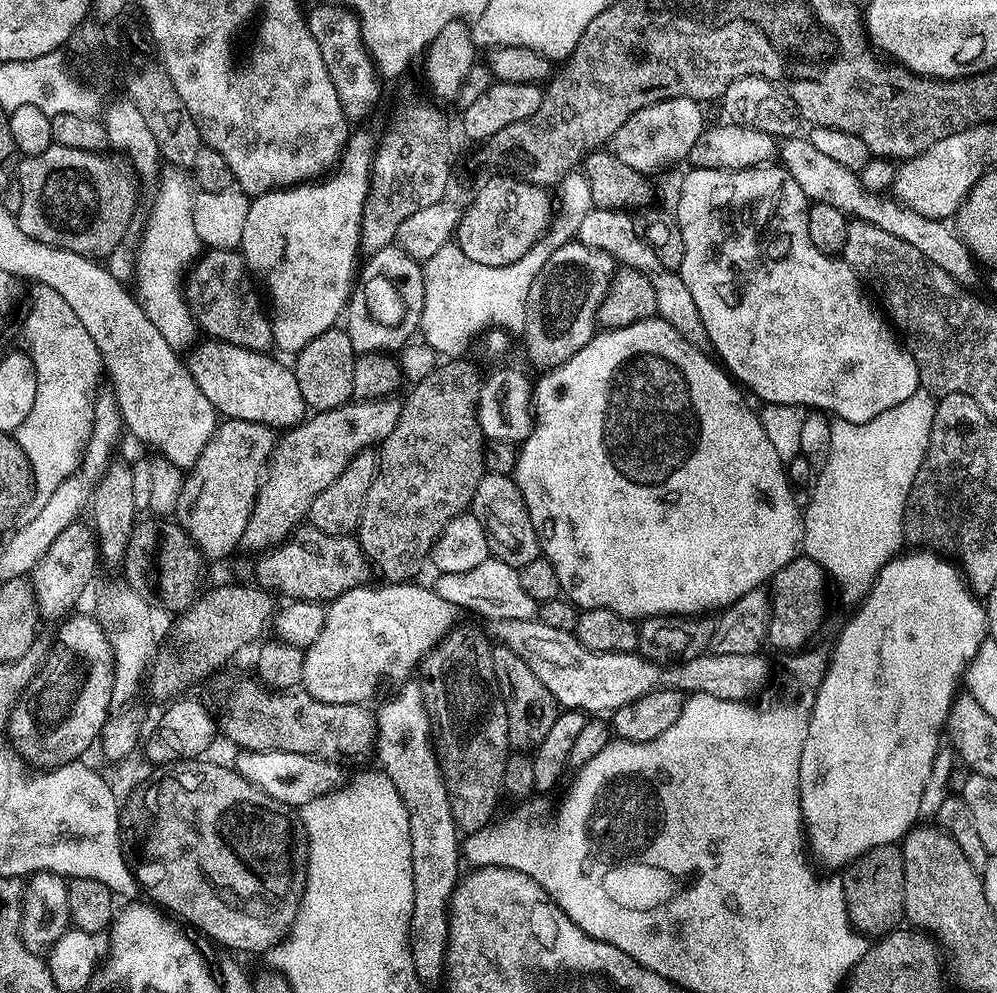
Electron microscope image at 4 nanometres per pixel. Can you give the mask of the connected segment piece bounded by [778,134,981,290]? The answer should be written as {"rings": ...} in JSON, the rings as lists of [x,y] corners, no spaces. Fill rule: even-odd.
{"rings":[[[797,134],[793,137],[785,137],[780,144],[778,156],[791,177],[803,188],[805,197],[813,203],[822,203],[840,209],[849,217],[874,224],[903,241],[910,242],[918,250],[918,254],[925,256],[938,270],[946,270],[950,278],[954,278],[965,288],[972,290],[980,280],[981,269],[978,261],[972,255],[971,249],[964,245],[964,239],[956,231],[951,223],[926,218],[914,210],[896,203],[893,199],[881,198],[875,193],[868,193],[861,186],[859,175],[832,161],[826,154],[820,153],[807,137]]]}

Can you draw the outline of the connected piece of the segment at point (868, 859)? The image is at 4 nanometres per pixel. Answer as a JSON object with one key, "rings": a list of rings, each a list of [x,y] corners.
{"rings":[[[883,844],[859,856],[843,869],[842,883],[848,920],[857,932],[868,938],[879,938],[896,931],[905,923],[906,870],[903,847]]]}

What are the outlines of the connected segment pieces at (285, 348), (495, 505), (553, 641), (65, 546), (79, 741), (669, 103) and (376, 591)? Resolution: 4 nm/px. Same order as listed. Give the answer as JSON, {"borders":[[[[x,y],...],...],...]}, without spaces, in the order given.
{"borders":[[[[353,143],[341,157],[338,169],[327,178],[321,179],[319,182],[298,184],[290,188],[280,188],[276,192],[267,192],[266,194],[255,197],[255,199],[249,203],[248,213],[246,214],[246,226],[242,229],[242,242],[240,243],[238,251],[240,255],[244,257],[245,262],[248,263],[248,270],[252,273],[253,277],[255,277],[261,285],[264,283],[265,286],[268,287],[268,296],[272,299],[272,308],[270,304],[272,342],[277,353],[289,352],[289,354],[295,354],[300,352],[306,346],[306,342],[318,338],[318,334],[322,334],[326,330],[337,327],[339,320],[336,319],[338,319],[339,316],[341,319],[341,317],[345,315],[348,307],[348,298],[351,296],[354,287],[354,273],[358,268],[356,256],[358,257],[358,253],[360,252],[360,223],[362,222],[364,203],[368,197],[368,182],[372,175],[373,158],[373,153],[366,145],[354,144],[355,143]]],[[[493,471],[485,474],[478,482],[478,490],[474,490],[470,508],[488,534],[490,552],[495,559],[518,570],[526,566],[526,562],[534,562],[534,558],[541,555],[536,527],[528,513],[522,490],[511,475],[503,476]]],[[[506,618],[495,621],[494,628],[495,639],[502,642],[503,647],[514,650],[514,654],[534,670],[538,682],[550,690],[557,705],[564,710],[610,714],[622,706],[633,704],[661,683],[661,669],[636,652],[586,650],[573,633],[554,630],[554,626],[546,626],[539,618]]],[[[77,522],[66,526],[66,530],[62,530],[62,534],[54,538],[50,550],[46,550],[46,554],[36,563],[35,570],[30,574],[41,617],[48,619],[49,616],[52,620],[57,619],[56,621],[67,617],[75,609],[72,607],[79,602],[80,595],[89,591],[93,583],[92,575],[96,572],[96,563],[101,563],[101,560],[96,533],[87,523]]],[[[92,614],[76,615],[69,615],[59,625],[60,633],[47,649],[44,663],[10,714],[7,739],[12,739],[9,740],[11,747],[25,764],[36,770],[77,763],[83,757],[80,755],[101,739],[108,711],[114,708],[115,654],[112,643]]],[[[674,98],[654,102],[626,118],[612,135],[610,151],[622,162],[645,174],[660,172],[671,164],[684,164],[694,142],[706,127],[704,112],[699,103],[690,98]]],[[[384,582],[381,588],[351,588],[337,600],[331,601],[324,613],[322,634],[314,638],[304,654],[303,691],[322,702],[367,705],[372,702],[368,700],[375,698],[380,684],[388,684],[391,680],[407,681],[411,677],[408,675],[411,672],[413,675],[419,669],[424,657],[437,648],[441,640],[458,624],[457,608],[446,602],[446,598],[438,598],[431,587],[423,588],[416,583]]]]}

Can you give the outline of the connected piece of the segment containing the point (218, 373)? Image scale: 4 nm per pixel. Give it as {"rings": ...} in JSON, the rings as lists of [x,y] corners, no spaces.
{"rings":[[[225,340],[205,341],[195,345],[193,356],[187,357],[186,363],[194,382],[198,382],[198,390],[210,398],[221,417],[258,422],[273,430],[294,428],[305,419],[306,405],[298,390],[298,378],[289,365],[287,368],[282,361],[275,360],[280,358],[268,352],[246,350]]]}

